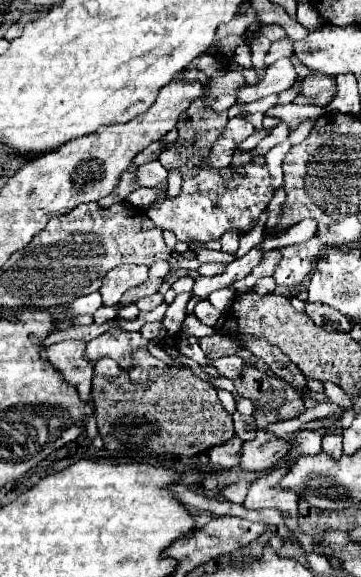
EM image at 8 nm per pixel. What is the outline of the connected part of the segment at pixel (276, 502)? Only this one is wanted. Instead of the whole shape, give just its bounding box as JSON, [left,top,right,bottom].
[244,463,298,535]

